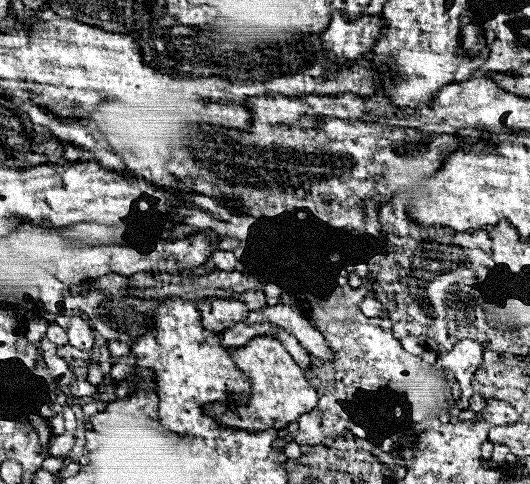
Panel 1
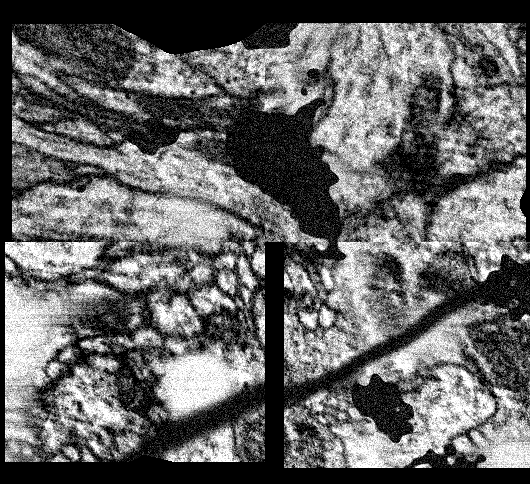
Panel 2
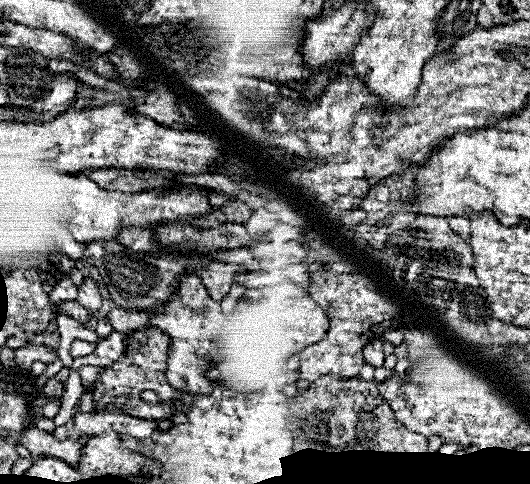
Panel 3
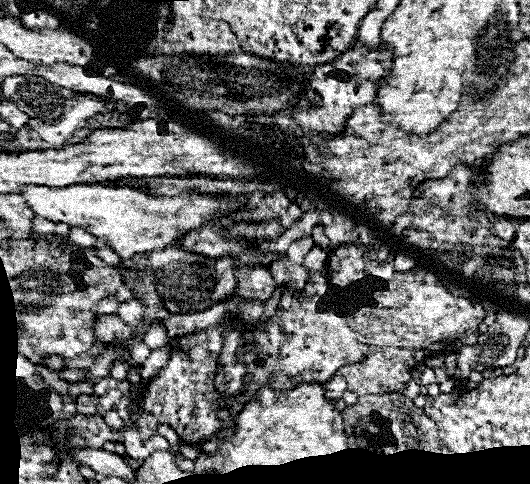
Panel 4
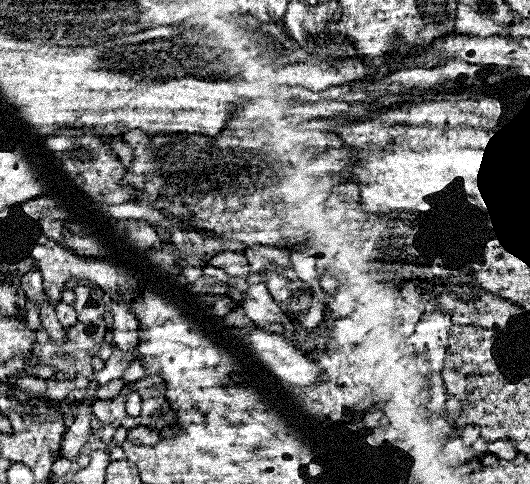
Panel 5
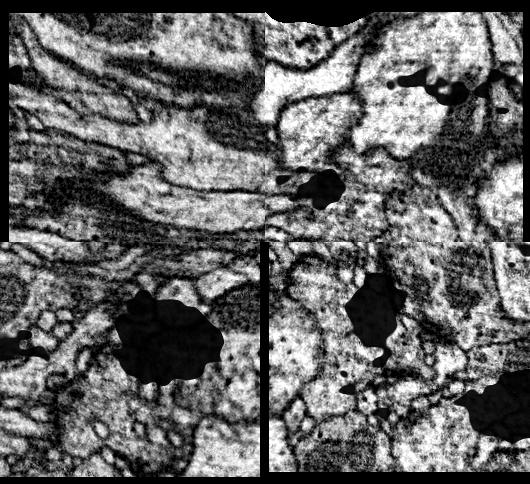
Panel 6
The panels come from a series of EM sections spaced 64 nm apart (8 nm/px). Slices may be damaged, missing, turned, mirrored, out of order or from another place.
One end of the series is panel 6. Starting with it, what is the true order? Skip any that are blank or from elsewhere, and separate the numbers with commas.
6, 2, 4, 3, 1, 5

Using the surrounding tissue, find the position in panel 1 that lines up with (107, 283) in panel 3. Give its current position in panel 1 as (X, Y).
(97, 324)

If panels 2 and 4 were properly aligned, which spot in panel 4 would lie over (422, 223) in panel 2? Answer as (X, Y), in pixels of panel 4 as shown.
(492, 181)

